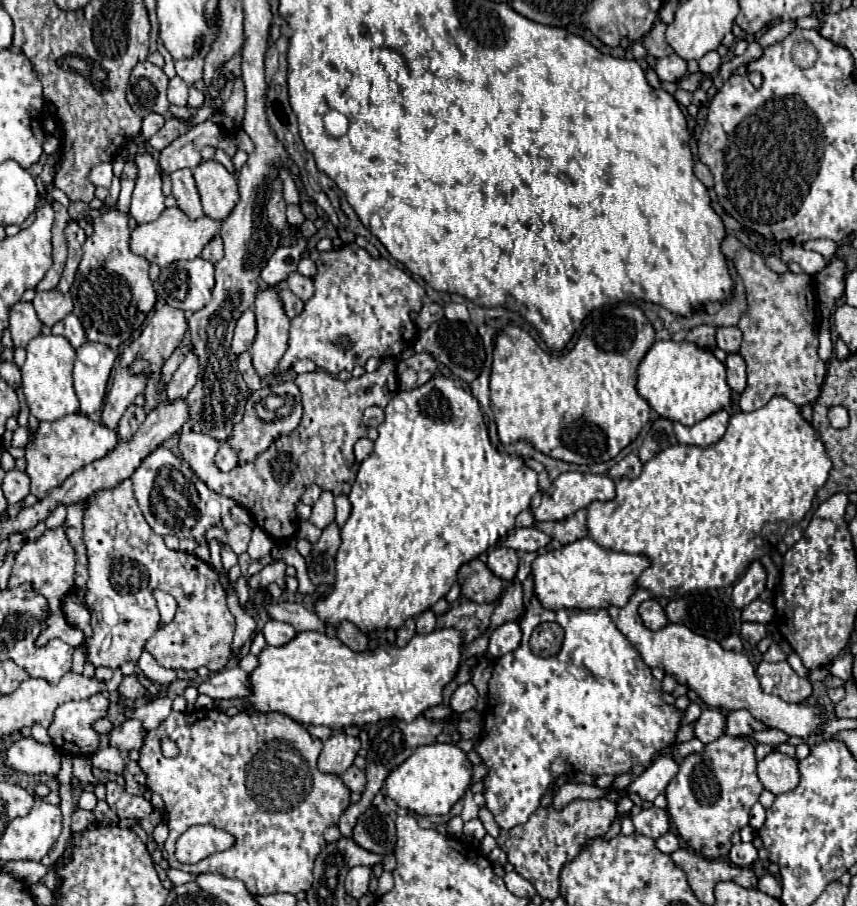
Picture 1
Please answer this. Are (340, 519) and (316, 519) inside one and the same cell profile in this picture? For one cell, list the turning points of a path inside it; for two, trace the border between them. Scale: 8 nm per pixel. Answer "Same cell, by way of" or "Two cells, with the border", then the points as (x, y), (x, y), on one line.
Two cells, with the border (335, 521), (336, 508), (334, 505), (334, 499), (336, 497)

